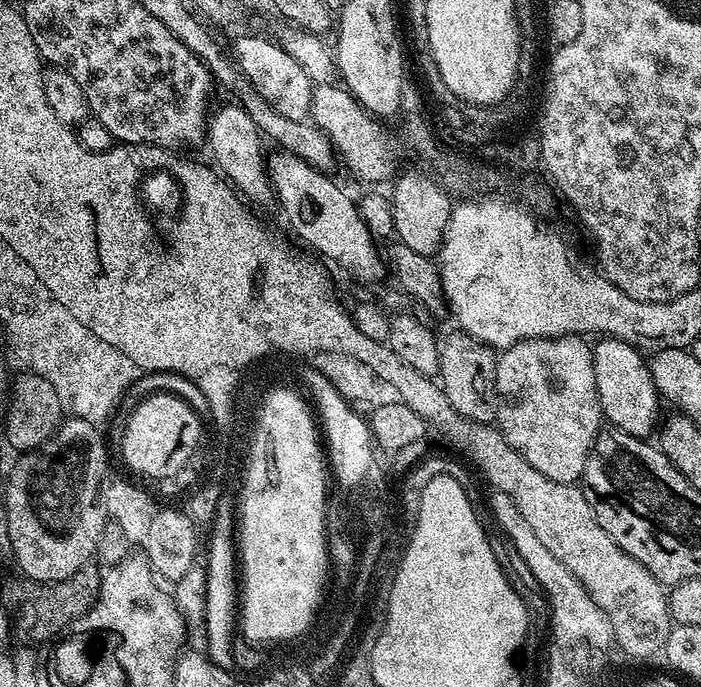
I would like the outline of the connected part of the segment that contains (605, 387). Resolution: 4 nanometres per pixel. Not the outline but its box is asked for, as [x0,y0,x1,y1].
[592,338,662,437]

